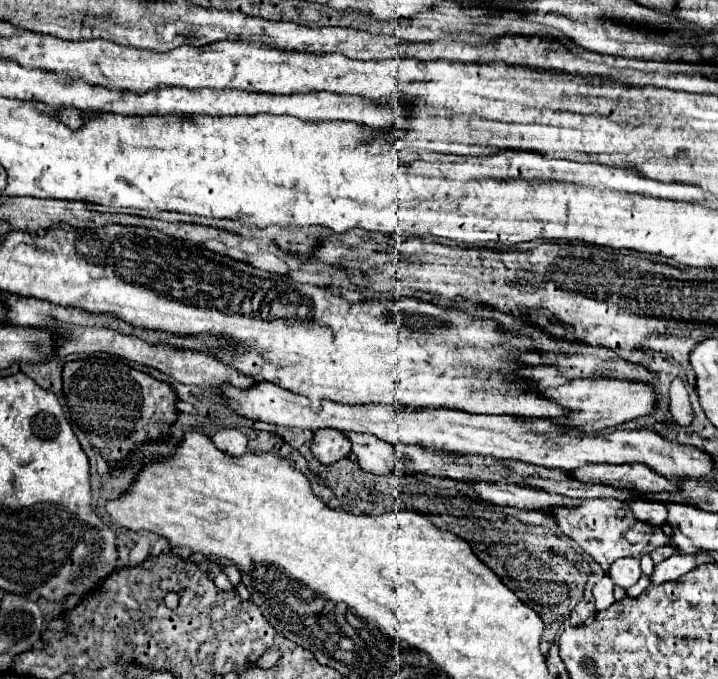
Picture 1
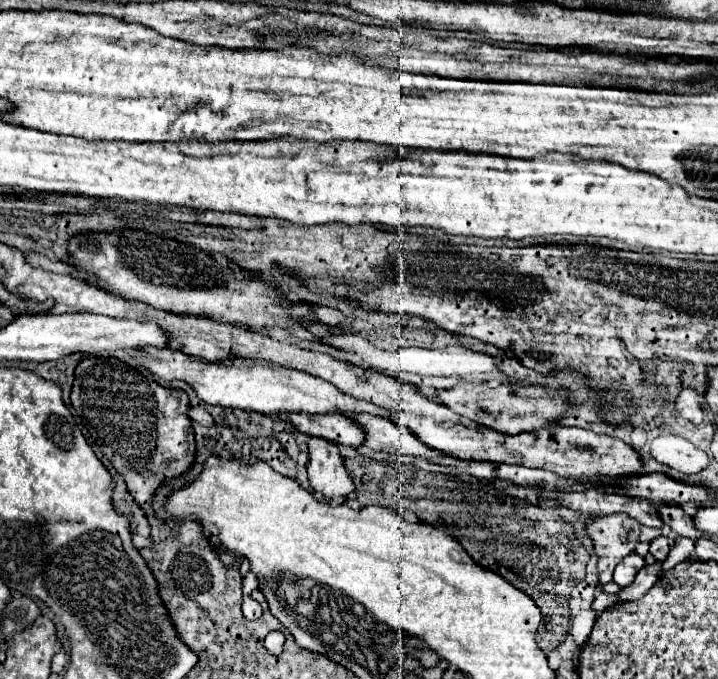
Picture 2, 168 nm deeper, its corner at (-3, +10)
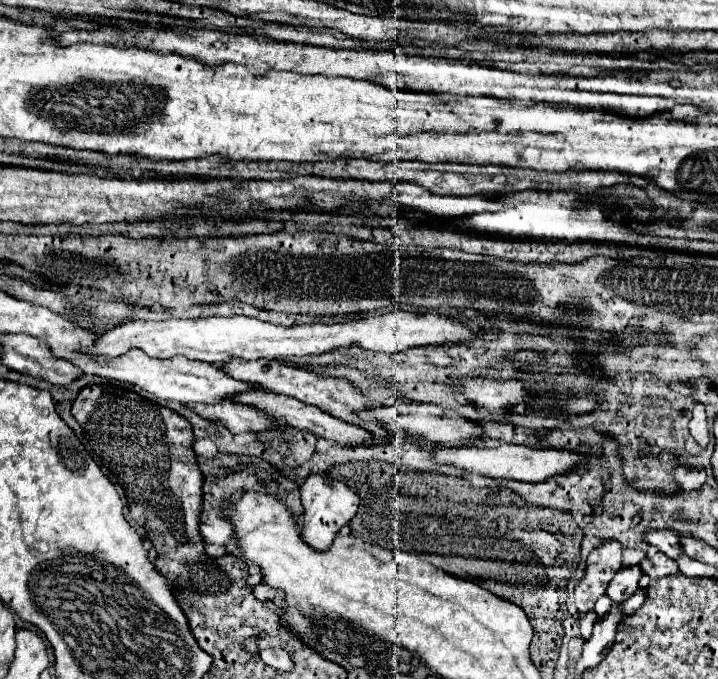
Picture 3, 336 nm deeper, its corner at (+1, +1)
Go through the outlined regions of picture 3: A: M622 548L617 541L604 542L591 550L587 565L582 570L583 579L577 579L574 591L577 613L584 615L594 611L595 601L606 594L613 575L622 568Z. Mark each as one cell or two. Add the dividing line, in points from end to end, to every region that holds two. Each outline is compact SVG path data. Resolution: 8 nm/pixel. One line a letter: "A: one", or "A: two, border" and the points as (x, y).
A: one

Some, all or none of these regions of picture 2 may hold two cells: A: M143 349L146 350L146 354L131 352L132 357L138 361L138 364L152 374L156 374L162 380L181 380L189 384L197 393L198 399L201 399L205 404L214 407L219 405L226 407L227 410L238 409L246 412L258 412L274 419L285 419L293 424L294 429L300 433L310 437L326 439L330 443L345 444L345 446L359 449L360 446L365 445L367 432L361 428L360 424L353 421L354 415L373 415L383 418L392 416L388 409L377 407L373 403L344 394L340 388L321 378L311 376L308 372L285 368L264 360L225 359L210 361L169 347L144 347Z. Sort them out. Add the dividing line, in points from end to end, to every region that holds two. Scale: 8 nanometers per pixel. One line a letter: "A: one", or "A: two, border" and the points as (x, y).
A: two, border (270, 417), (273, 414), (282, 412), (341, 414), (352, 417)

